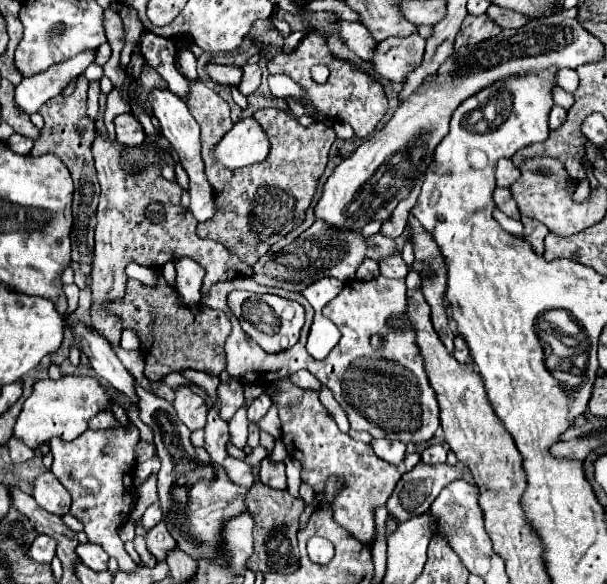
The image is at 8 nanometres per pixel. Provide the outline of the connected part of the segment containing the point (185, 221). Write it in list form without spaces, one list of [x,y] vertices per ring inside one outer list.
[[[98,133],[92,153],[94,153],[94,165],[98,173],[100,183],[100,203],[96,211],[96,245],[94,245],[94,259],[92,259],[92,273],[88,287],[92,289],[92,307],[90,307],[90,327],[100,333],[102,337],[116,347],[120,343],[122,335],[122,323],[118,315],[112,315],[108,311],[108,303],[114,299],[122,299],[126,293],[128,277],[124,275],[124,269],[128,263],[161,268],[168,261],[176,261],[180,257],[190,257],[196,263],[200,263],[206,269],[202,295],[208,293],[208,289],[226,279],[234,277],[252,277],[254,269],[246,265],[242,259],[238,259],[234,253],[230,253],[224,245],[200,239],[196,235],[196,219],[190,215],[190,211],[184,211],[180,205],[182,189],[178,183],[170,183],[162,179],[160,171],[164,165],[172,165],[174,159],[170,155],[162,155],[162,165],[148,167],[140,175],[128,175],[120,167],[120,151],[124,145],[118,145],[116,141],[110,143],[106,137]]]

